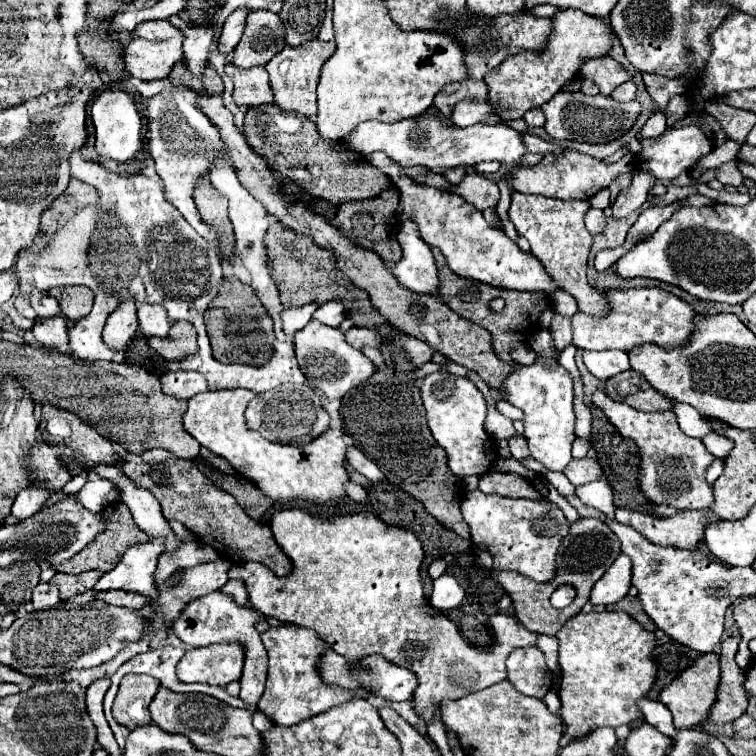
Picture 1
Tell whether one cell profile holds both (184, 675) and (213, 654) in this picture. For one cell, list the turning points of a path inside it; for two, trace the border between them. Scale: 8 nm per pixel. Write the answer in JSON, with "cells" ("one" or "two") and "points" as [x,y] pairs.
{"cells":"one","points":[[198,662]]}

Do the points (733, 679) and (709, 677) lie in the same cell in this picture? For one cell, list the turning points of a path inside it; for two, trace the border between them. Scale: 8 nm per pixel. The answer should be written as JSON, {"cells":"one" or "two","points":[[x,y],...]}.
{"cells":"two","points":[[707,722],[708,717],[711,715],[712,707],[714,706],[714,703],[716,703],[717,692],[719,691],[721,681],[720,656]]}

